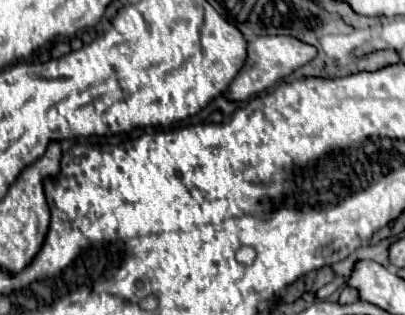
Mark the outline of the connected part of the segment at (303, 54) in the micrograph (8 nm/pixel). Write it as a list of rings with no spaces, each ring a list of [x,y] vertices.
[[[264,35],[264,37],[256,37],[254,41],[248,43],[248,59],[246,65],[240,69],[240,73],[236,75],[236,79],[230,83],[228,89],[228,99],[232,101],[244,101],[272,85],[276,85],[280,79],[288,77],[290,73],[294,73],[298,67],[310,63],[316,57],[316,47],[308,45],[296,37],[290,35]]]

